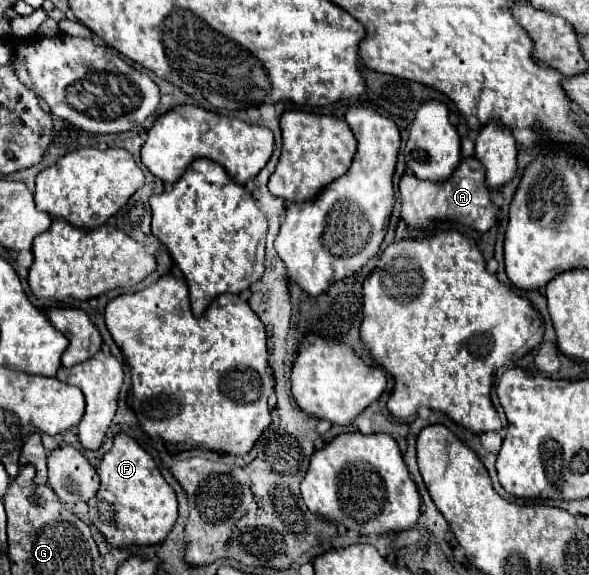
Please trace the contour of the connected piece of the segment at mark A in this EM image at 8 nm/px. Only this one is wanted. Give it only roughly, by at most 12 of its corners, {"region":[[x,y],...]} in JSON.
{"region":[[464,159],[446,183],[404,175],[400,219],[486,233],[498,207],[484,167]]}

